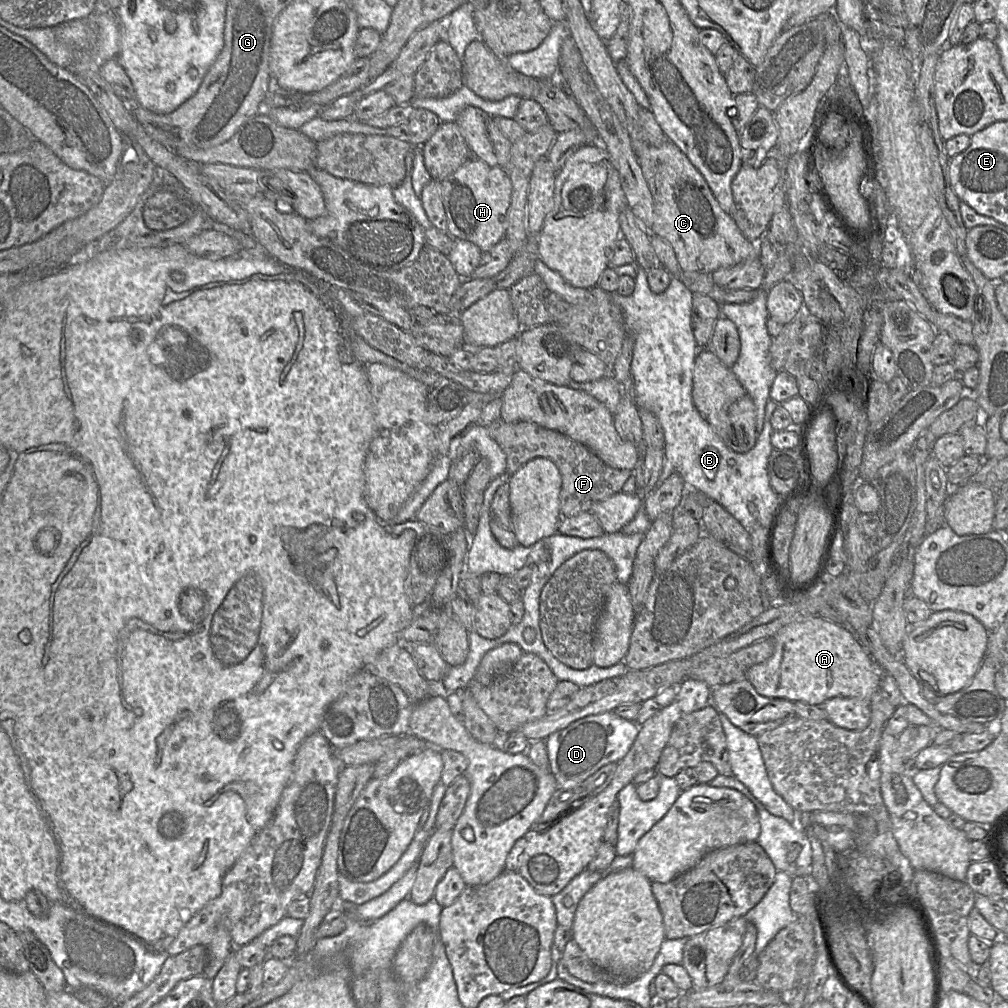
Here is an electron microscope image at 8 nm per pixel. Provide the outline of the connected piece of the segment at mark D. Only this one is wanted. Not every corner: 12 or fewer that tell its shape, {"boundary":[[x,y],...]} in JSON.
{"boundary":[[589,715],[545,743],[559,788],[623,759],[640,725]]}

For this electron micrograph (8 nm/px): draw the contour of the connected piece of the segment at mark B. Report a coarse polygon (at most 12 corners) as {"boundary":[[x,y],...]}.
{"boundary":[[693,293],[609,294],[633,339],[635,404],[664,434],[663,467],[749,533],[781,497],[768,459],[780,403],[746,453],[693,404]]}

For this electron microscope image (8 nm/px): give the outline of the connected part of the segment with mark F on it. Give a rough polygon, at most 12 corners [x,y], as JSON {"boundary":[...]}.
{"boundary":[[533,422],[487,428],[512,475],[537,457],[556,465],[562,517],[621,492],[632,471]]}

